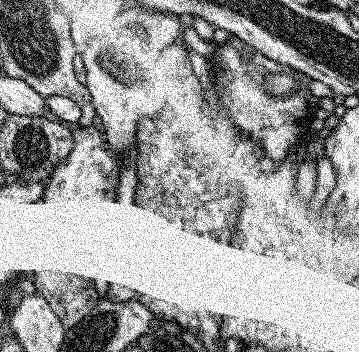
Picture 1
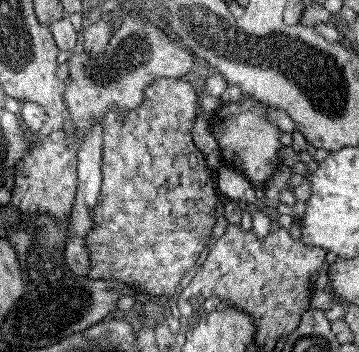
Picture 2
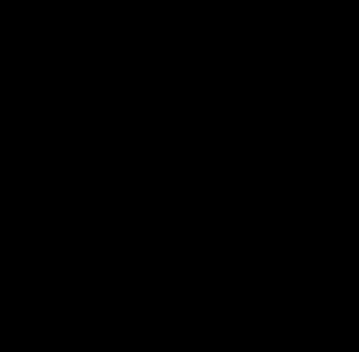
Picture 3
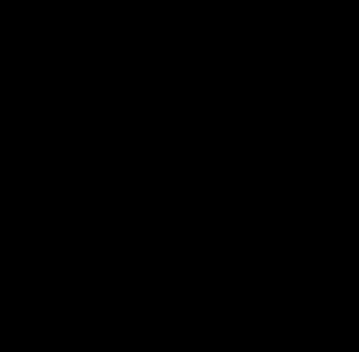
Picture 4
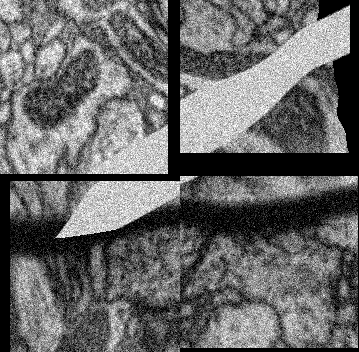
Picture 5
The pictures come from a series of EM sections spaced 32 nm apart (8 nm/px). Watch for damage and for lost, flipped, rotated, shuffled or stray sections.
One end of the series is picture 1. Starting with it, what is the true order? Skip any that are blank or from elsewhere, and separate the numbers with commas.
1, 5, 2

